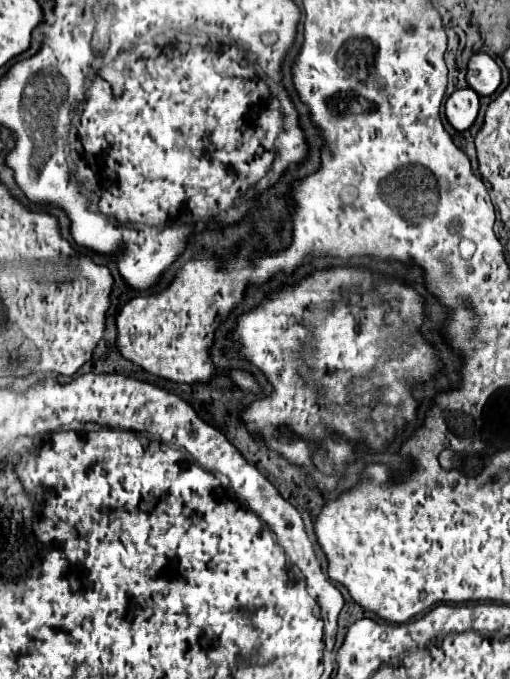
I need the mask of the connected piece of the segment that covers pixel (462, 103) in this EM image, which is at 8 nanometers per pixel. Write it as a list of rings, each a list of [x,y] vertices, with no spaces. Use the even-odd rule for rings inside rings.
[[[470,87],[456,89],[446,101],[446,117],[456,131],[466,131],[478,115],[478,95]]]

